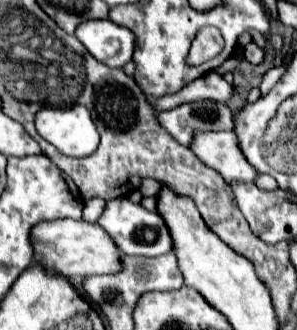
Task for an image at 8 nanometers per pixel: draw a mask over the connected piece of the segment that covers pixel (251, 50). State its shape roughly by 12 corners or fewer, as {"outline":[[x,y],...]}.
{"outline":[[257,43],[243,47],[249,63],[259,65],[263,61],[263,49]]}

